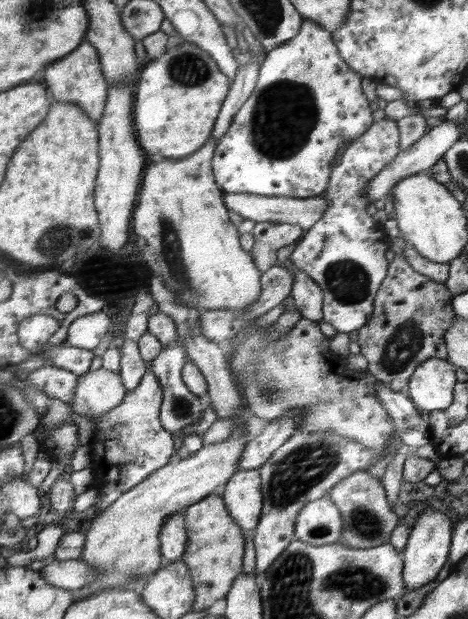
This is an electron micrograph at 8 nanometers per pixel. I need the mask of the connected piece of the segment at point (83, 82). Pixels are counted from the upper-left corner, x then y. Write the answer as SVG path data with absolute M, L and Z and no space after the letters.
M86 40L76 51L67 57L59 59L48 69L46 81L48 89L58 101L71 101L82 107L91 120L97 124L104 114L104 106L107 104L109 86L106 76L103 74L102 61L99 59L97 49Z

